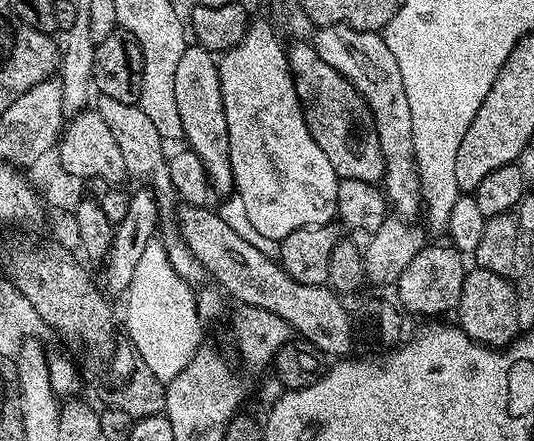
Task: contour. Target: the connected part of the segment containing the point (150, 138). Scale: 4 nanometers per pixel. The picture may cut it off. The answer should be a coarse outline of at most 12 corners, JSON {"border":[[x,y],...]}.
{"border":[[98,96],[126,174],[153,190],[158,210],[175,194],[167,152],[138,104]]}

